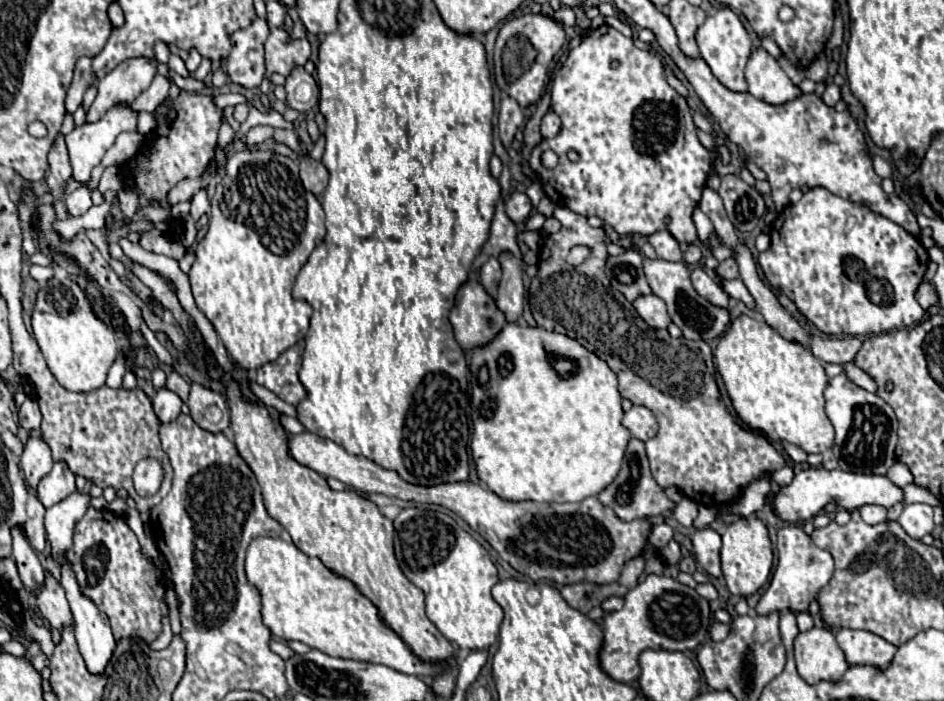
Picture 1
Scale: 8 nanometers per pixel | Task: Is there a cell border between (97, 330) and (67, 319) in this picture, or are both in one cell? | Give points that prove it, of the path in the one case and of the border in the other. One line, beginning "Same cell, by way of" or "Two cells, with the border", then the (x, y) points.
Same cell, by way of (82, 327)

